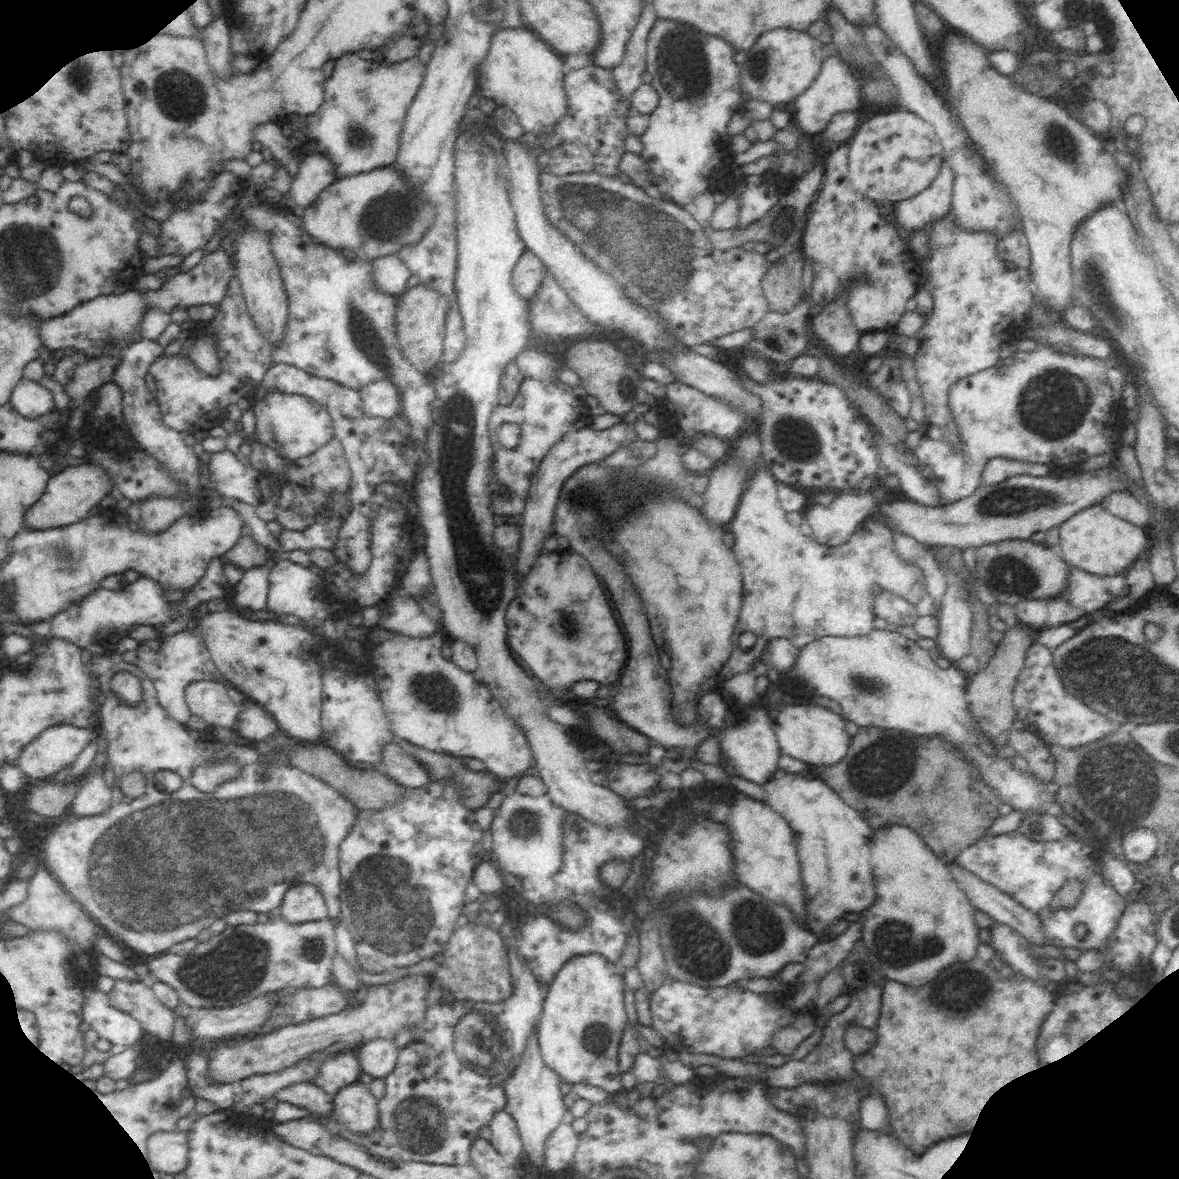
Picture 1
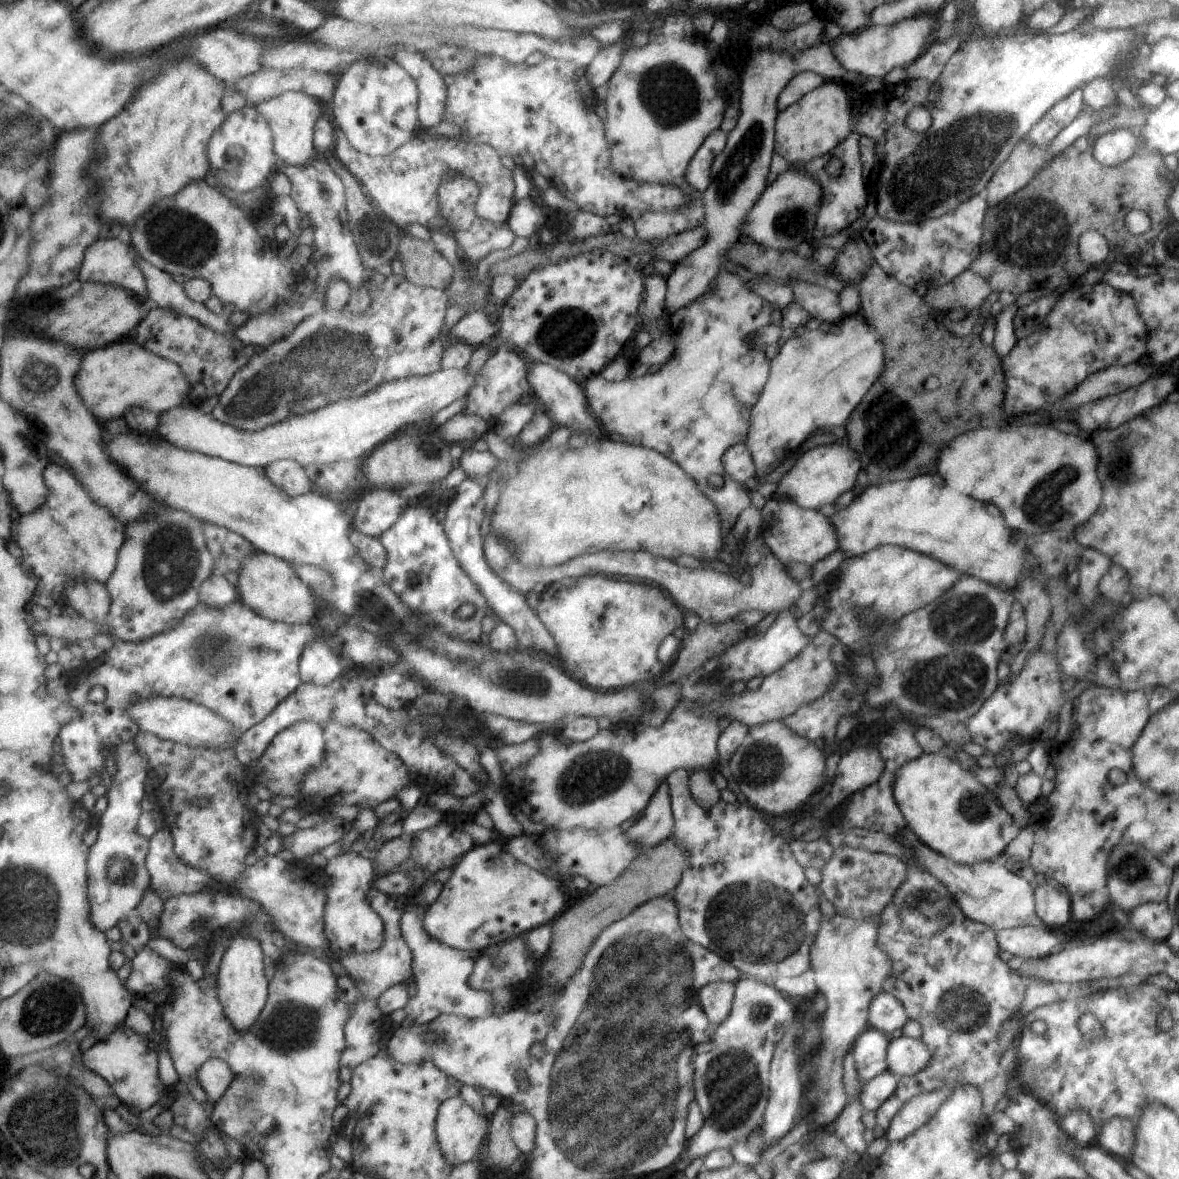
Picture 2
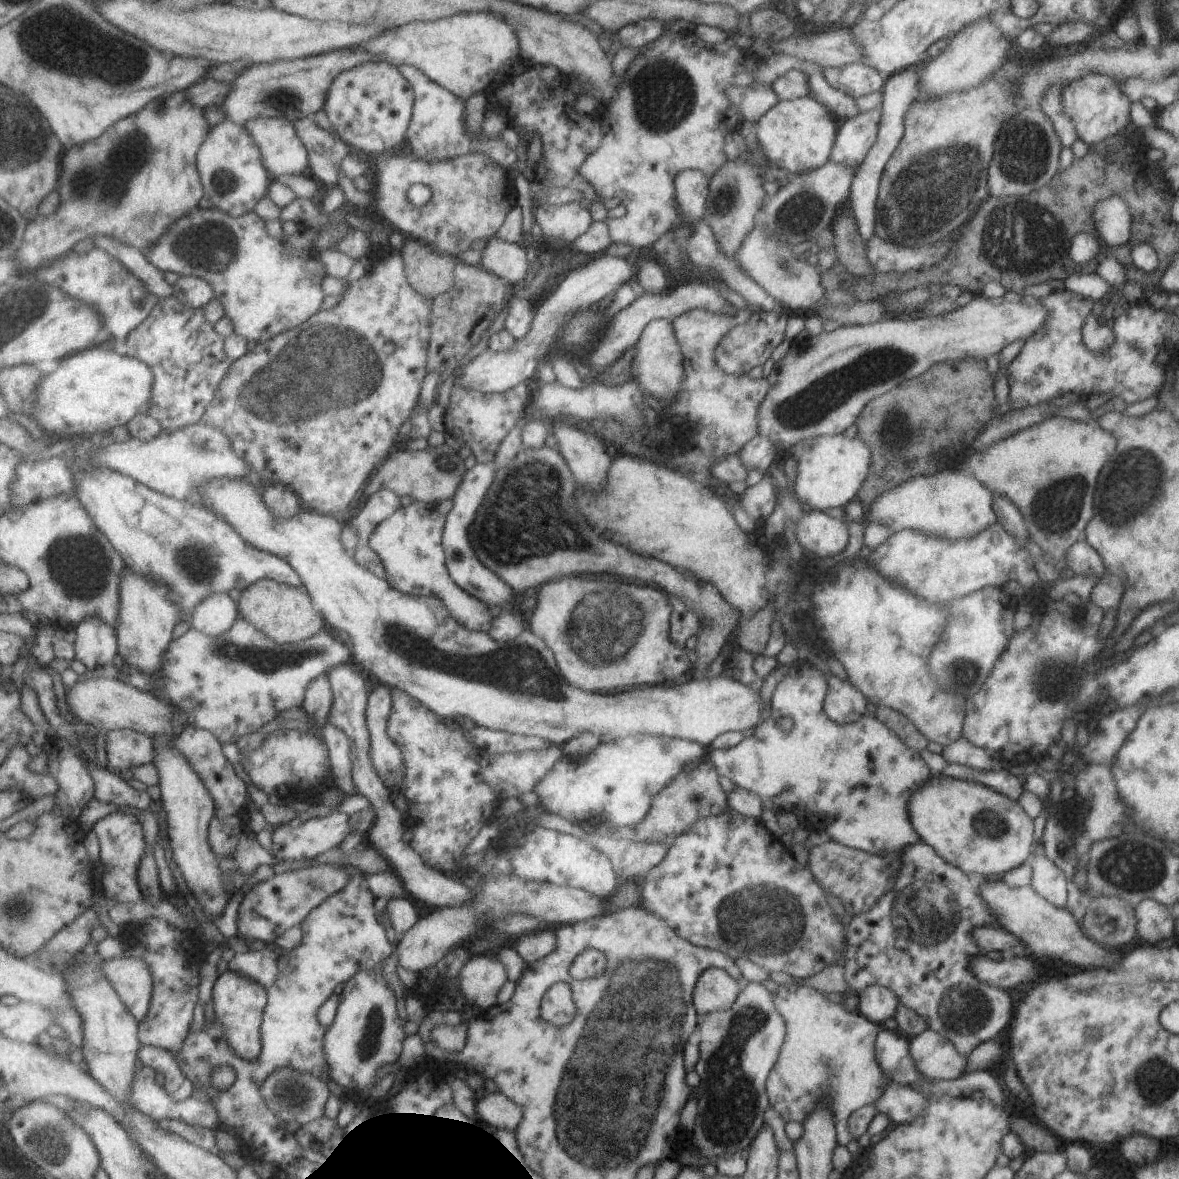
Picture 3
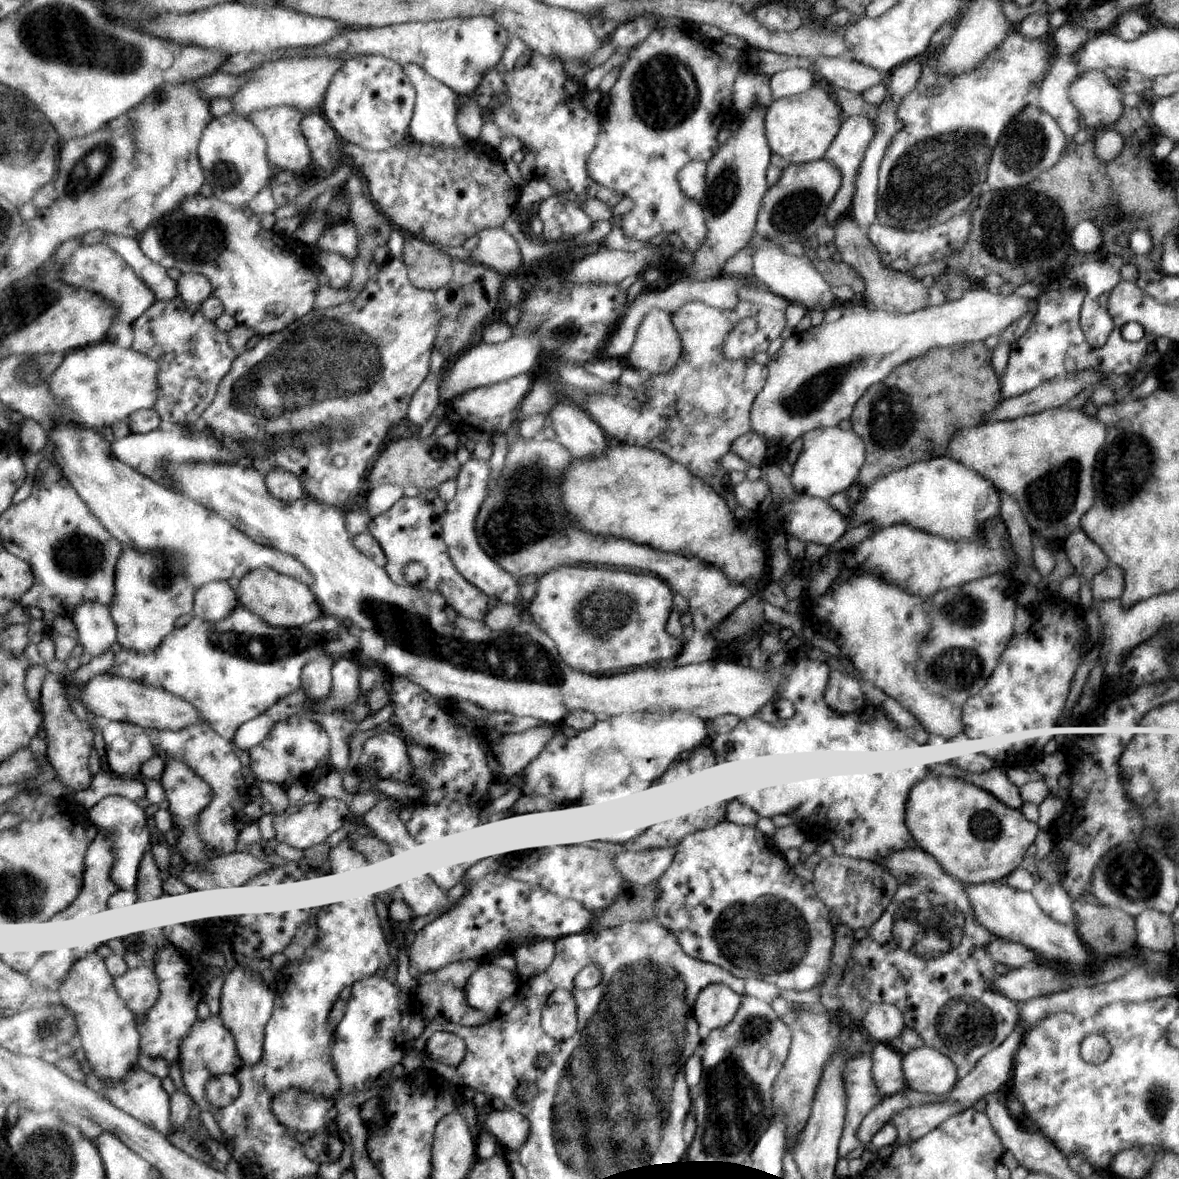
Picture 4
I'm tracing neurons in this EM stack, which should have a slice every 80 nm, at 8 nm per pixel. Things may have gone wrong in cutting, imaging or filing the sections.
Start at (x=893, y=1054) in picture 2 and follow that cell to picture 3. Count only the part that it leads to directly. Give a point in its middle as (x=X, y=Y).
(x=935, y=1057)

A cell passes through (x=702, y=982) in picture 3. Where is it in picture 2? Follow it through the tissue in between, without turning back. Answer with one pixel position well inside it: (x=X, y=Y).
(x=716, y=999)

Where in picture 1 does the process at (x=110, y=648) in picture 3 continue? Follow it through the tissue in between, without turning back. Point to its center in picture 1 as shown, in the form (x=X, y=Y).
(x=318, y=173)

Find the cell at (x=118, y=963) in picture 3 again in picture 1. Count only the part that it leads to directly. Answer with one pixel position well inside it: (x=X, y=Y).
(x=31, y=400)

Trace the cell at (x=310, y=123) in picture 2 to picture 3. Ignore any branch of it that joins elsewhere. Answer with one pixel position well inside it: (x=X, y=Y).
(x=284, y=153)

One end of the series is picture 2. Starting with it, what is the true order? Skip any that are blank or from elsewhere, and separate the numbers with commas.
2, 1, 4, 3

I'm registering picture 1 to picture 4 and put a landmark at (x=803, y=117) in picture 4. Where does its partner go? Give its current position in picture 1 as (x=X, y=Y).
(x=1101, y=535)

